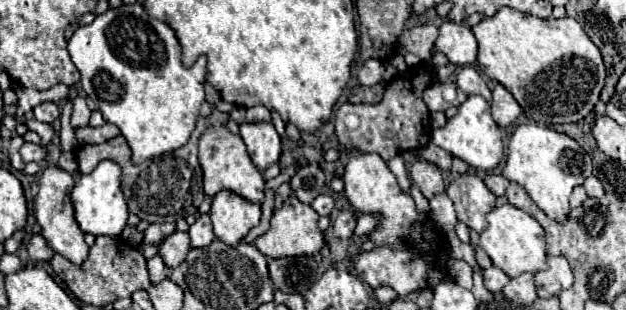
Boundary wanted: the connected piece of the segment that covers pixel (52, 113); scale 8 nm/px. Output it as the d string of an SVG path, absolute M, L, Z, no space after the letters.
M43 102L37 108L33 108L33 114L37 120L53 124L59 118L59 108L55 106L55 102Z

